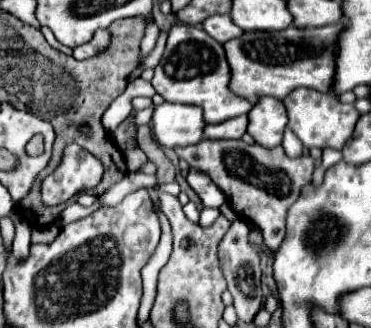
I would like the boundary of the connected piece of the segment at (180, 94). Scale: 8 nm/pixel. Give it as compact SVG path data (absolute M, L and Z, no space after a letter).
M175 23L167 37L167 47L161 63L155 67L153 87L169 103L187 103L203 107L207 123L221 123L225 119L251 111L251 103L229 89L231 69L225 59L223 45L209 37L203 29Z

